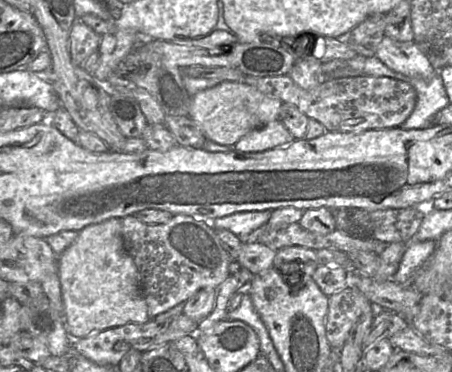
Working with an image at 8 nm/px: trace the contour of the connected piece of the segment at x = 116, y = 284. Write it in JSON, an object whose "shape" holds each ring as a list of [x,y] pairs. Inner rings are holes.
{"shape":[[[113,217],[84,227],[58,259],[64,321],[73,339],[150,320],[138,269],[124,246],[121,219]]]}

